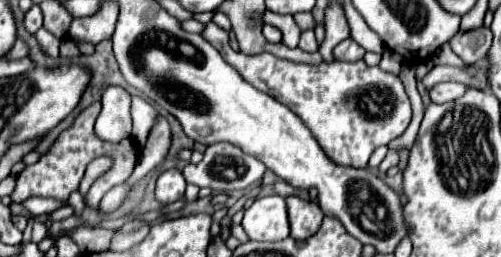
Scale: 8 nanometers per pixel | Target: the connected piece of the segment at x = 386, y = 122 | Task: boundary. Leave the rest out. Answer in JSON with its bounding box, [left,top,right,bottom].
[201,22,411,168]

